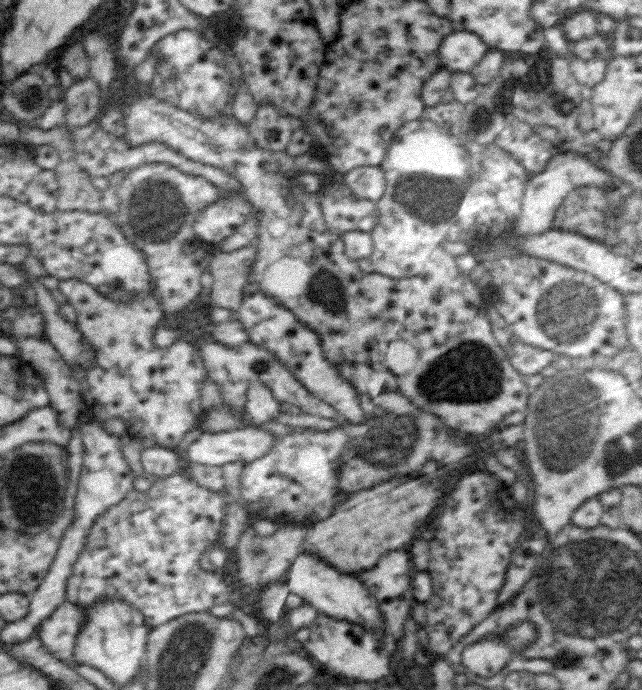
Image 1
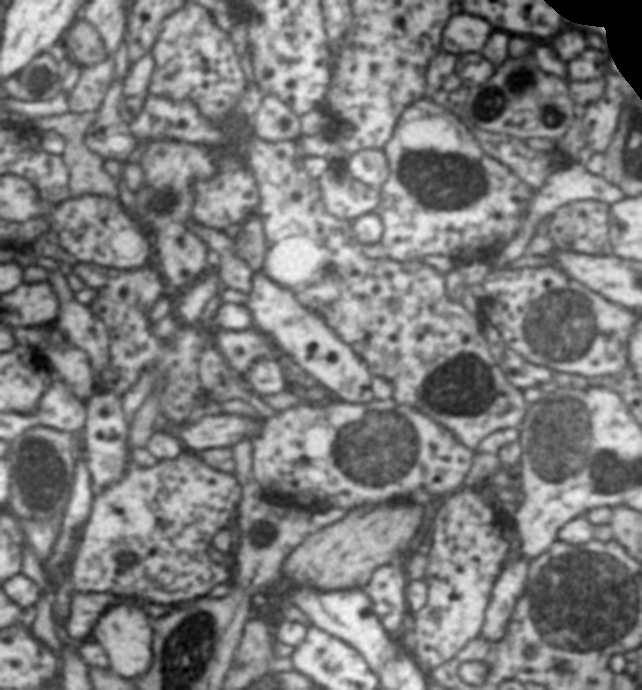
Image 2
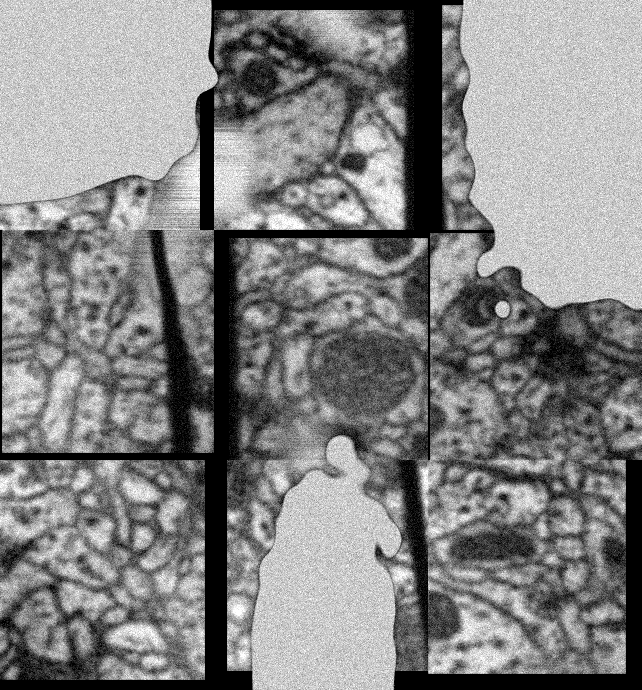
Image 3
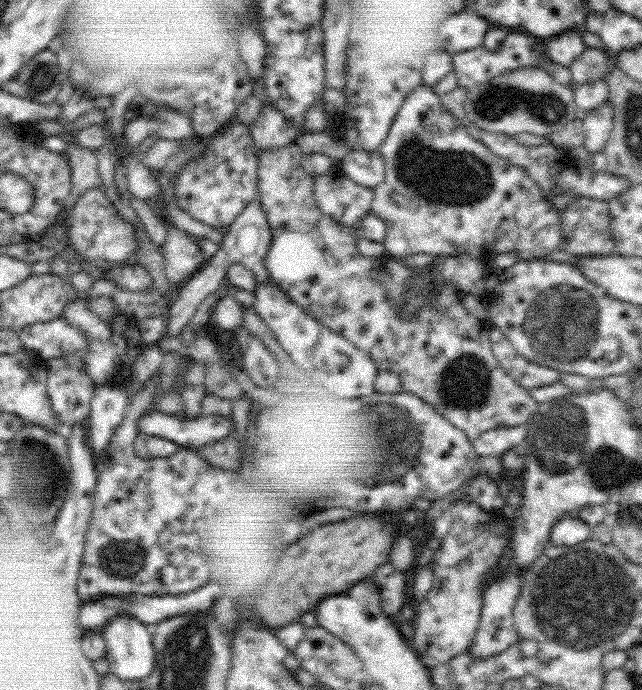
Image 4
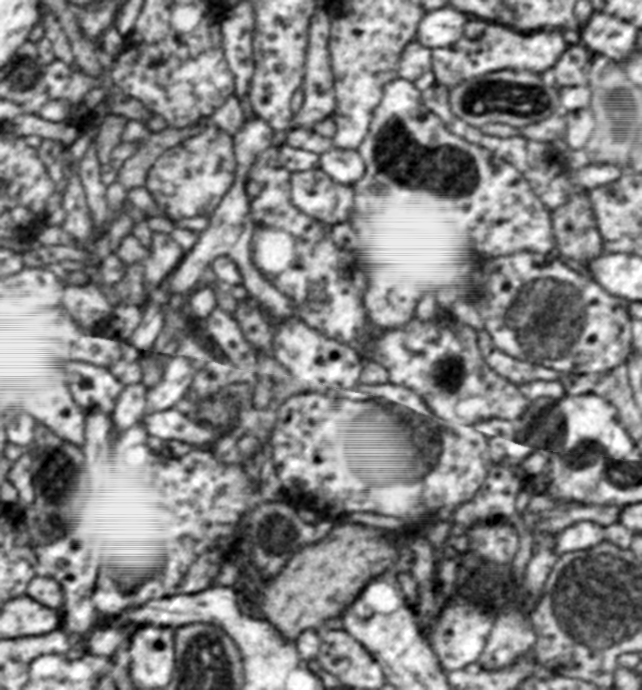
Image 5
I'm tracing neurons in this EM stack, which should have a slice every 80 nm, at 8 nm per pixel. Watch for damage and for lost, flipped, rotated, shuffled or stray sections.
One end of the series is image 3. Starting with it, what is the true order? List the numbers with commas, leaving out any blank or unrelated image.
3, 5, 4, 2, 1

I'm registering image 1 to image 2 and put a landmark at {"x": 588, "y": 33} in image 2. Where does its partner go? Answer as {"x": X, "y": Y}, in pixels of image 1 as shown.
{"x": 596, "y": 18}

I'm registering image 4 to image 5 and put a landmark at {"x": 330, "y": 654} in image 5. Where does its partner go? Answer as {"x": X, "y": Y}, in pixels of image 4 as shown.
{"x": 313, "y": 651}

